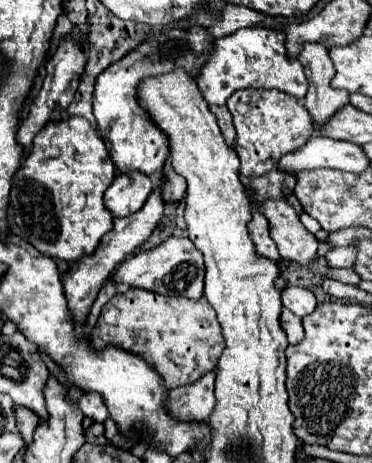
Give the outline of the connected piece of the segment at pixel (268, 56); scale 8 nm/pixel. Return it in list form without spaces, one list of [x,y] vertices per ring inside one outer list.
[[[242,28],[230,36],[214,40],[212,54],[196,76],[196,84],[208,104],[226,104],[230,94],[240,88],[276,88],[302,100],[308,88],[302,64],[286,56],[286,42],[282,42],[282,32],[270,28]]]

